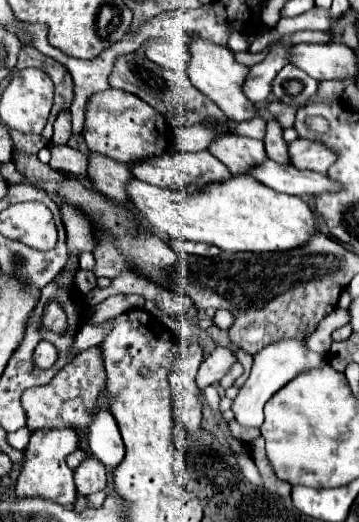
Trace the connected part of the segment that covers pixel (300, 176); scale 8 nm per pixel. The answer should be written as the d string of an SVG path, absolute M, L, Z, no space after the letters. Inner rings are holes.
M266 160L258 166L252 166L248 176L256 178L258 182L270 186L276 192L292 194L292 196L314 196L326 190L336 190L338 184L326 174L310 172L310 170L298 170L288 164L278 164L274 160Z

